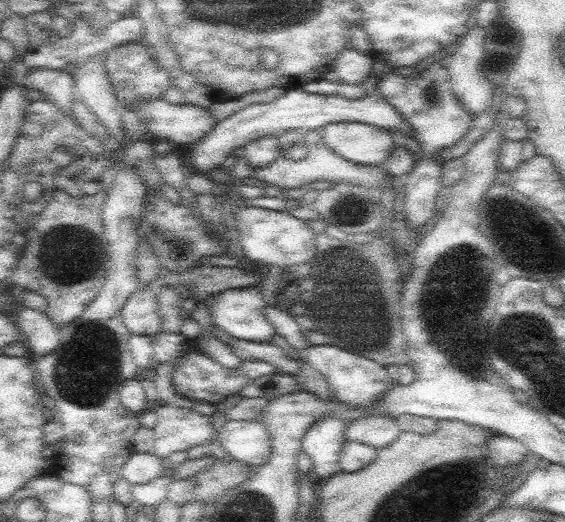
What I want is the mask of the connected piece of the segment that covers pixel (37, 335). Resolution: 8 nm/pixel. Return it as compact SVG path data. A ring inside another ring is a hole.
M26 308L19 312L17 326L28 342L34 360L49 355L61 341L61 328L49 319L49 316L35 308Z

